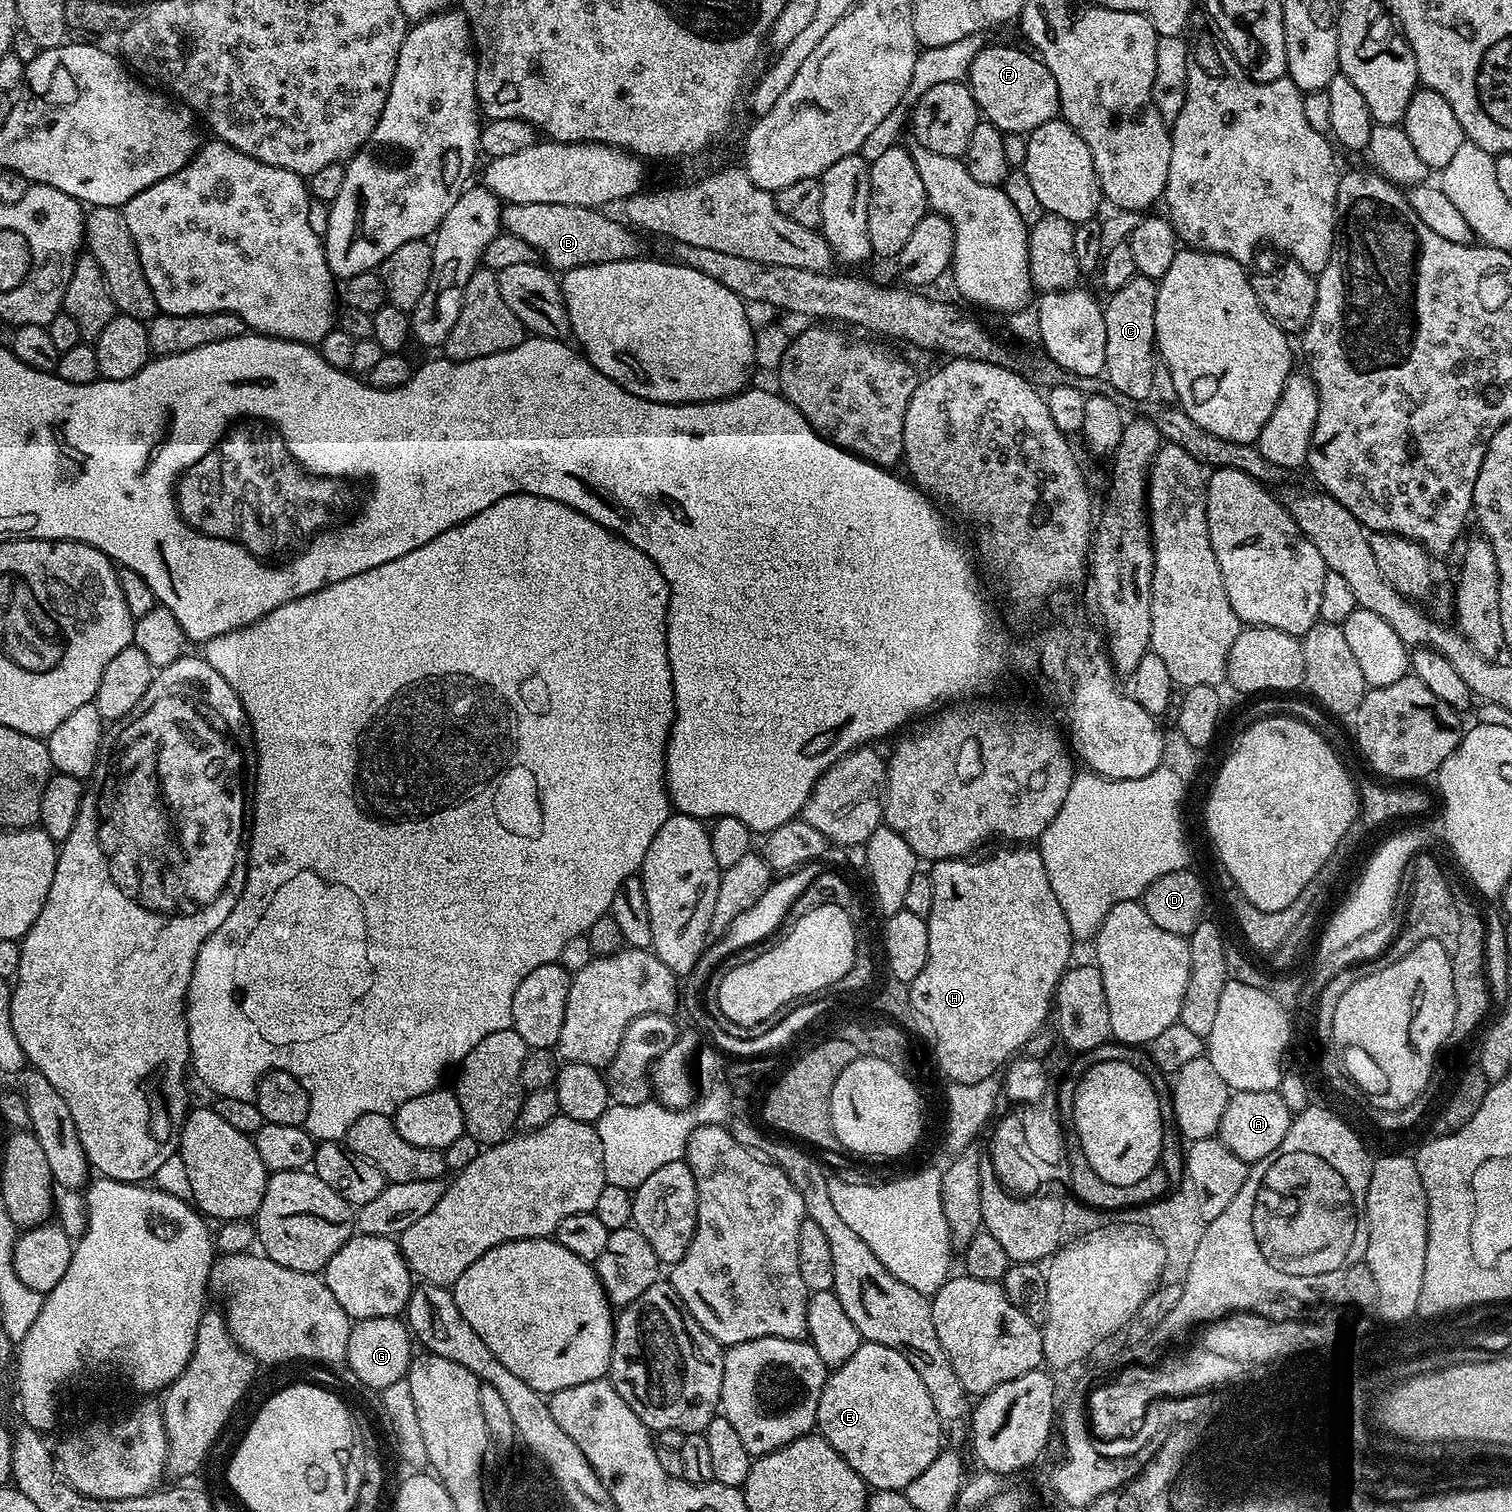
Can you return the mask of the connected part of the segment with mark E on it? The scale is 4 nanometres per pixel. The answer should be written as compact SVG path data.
M867 1342L860 1343L841 1368L829 1371L822 1398L818 1398L816 1428L872 1490L901 1491L903 1485L914 1482L942 1451L938 1413L925 1383L918 1378L918 1371L897 1350Z

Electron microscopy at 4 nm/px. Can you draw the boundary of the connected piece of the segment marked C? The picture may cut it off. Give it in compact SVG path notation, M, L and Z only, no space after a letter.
M1137 274L1134 278L1130 278L1130 282L1126 282L1126 286L1111 293L1107 297L1108 301L1105 299L1102 304L1106 326L1106 360L1103 375L1108 376L1109 382L1112 383L1111 391L1121 392L1116 394L1123 397L1125 401L1126 399L1147 401L1153 395L1152 375L1157 363L1154 359L1156 286L1157 281Z

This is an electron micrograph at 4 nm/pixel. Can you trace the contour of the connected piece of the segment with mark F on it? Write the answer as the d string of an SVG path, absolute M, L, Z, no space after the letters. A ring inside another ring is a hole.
M996 44L993 48L985 46L972 59L966 77L981 117L1003 133L1027 134L1038 130L1038 126L1057 119L1060 110L1058 82L1054 82L1054 74L1050 74L1039 55L1028 52L1007 48L1004 44Z

